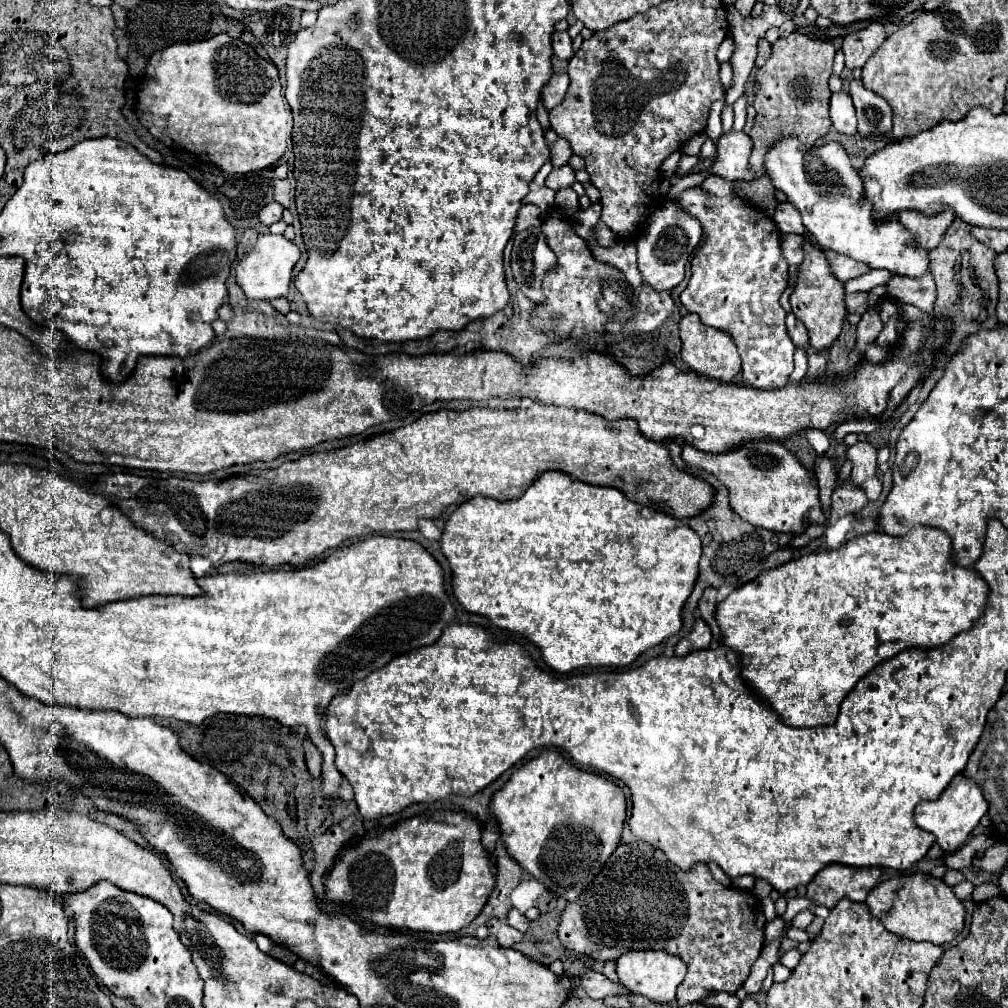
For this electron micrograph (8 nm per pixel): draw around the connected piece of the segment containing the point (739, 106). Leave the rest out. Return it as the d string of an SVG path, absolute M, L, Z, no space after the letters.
M742 95L734 102L734 132L740 132L744 126L746 108L748 108L748 96Z

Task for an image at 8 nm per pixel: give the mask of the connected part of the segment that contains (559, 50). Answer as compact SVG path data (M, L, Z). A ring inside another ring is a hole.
M554 32L552 34L552 46L554 46L554 54L558 60L570 60L574 56L574 48L572 48L572 38L568 36L568 32Z

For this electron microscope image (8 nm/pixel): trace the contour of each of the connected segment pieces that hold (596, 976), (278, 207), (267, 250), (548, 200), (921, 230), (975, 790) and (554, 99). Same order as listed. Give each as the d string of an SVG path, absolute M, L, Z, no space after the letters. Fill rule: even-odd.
M586 972L580 976L580 988L594 1000L604 1000L608 996L626 996L632 998L632 992L624 988L620 982L608 980L600 972Z
M272 202L272 204L268 204L268 206L264 206L264 208L260 210L258 218L260 218L260 222L262 222L262 224L270 226L270 224L274 224L274 222L282 220L282 212L284 212L284 206L282 206L282 204L278 204L278 202Z
M260 234L254 250L236 264L236 282L250 300L284 298L288 296L290 282L294 280L294 266L300 256L302 252L292 240L274 234Z
M538 188L538 190L532 190L524 200L522 200L522 204L536 204L536 206L544 206L544 210L546 208L550 208L550 204L554 202L554 190L550 192L550 188Z
M900 212L898 220L904 224L904 228L914 236L914 246L922 248L926 252L932 252L946 232L946 228L954 222L956 216L952 212L942 212L940 216L920 216L920 212Z
M958 774L936 800L924 800L924 802L916 804L914 822L922 830L934 834L936 844L946 854L950 854L950 852L956 852L960 848L960 844L966 842L966 838L970 836L970 832L974 830L974 826L980 822L980 818L986 812L988 812L988 802L982 796L982 788L968 778L962 778L962 774Z
M554 74L554 78L550 80L550 84L544 86L542 102L544 102L544 108L546 108L548 112L550 112L552 108L556 108L556 106L564 100L564 94L566 94L568 84L570 84L568 74Z

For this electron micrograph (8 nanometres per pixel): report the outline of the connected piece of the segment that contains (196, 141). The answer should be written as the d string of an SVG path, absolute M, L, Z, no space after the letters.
M218 34L196 44L174 44L156 52L146 64L136 106L140 124L162 144L182 146L196 156L214 156L214 164L230 174L268 168L280 160L286 150L288 104L282 94L278 68L260 58L252 46L228 34Z

